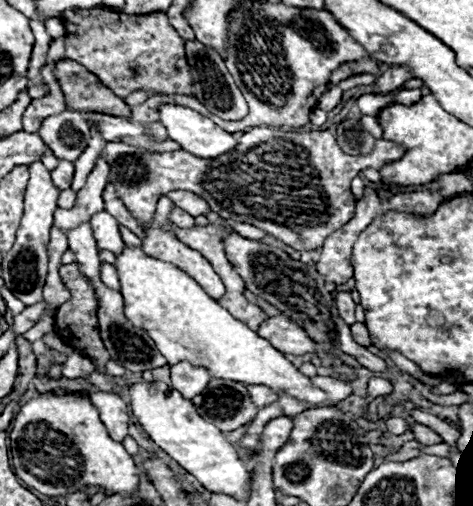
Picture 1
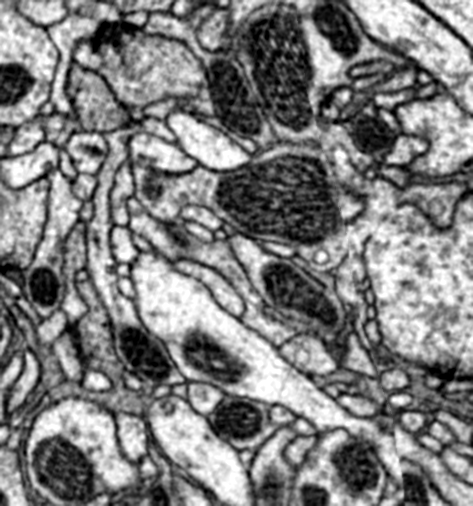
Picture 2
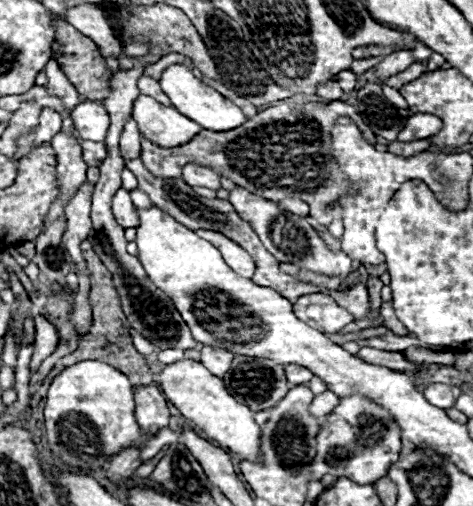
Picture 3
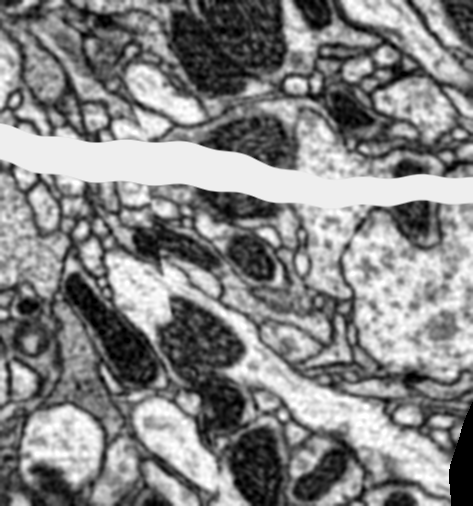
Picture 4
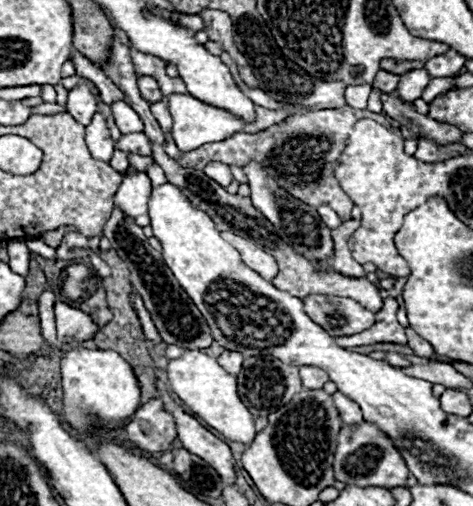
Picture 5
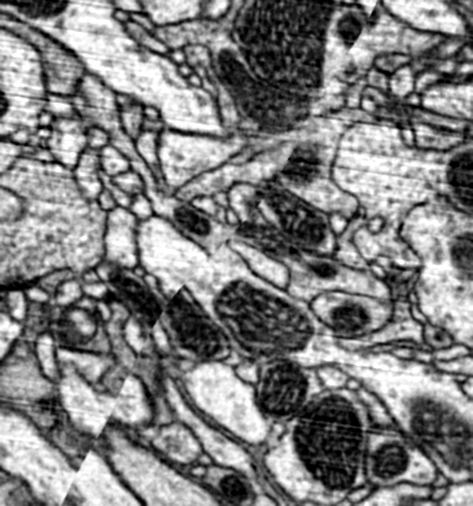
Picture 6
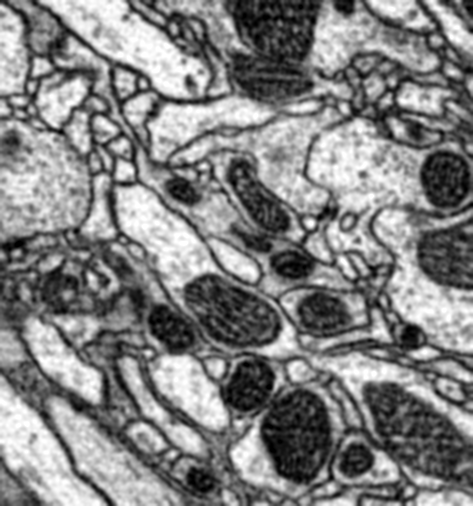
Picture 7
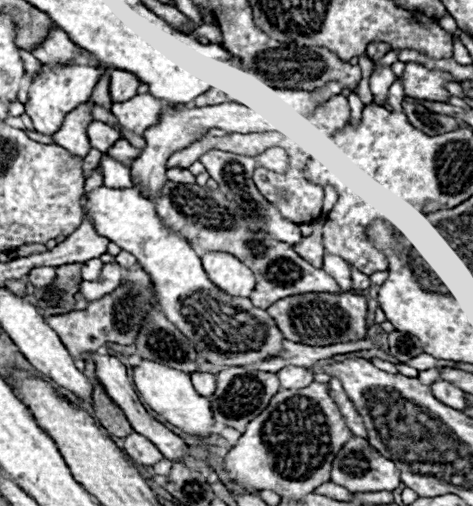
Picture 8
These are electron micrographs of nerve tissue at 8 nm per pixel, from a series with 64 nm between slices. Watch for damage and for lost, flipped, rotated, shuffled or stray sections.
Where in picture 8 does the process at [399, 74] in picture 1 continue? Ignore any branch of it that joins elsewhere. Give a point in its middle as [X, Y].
[380, 82]

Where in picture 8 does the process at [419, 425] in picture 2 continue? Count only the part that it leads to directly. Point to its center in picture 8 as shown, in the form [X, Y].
[453, 396]

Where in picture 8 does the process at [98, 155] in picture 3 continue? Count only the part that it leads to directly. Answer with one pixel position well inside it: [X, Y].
[122, 150]

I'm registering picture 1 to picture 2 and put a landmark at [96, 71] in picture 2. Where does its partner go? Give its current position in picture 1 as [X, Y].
[72, 57]

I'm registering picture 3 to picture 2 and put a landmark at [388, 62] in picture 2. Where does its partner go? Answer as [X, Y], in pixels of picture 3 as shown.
[391, 39]

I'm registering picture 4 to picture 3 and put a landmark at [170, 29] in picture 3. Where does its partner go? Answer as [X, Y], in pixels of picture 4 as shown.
[139, 34]

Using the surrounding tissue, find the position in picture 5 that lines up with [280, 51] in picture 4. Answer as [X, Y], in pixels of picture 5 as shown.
[341, 61]

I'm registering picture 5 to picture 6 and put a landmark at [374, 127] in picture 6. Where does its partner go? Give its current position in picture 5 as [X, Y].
[377, 130]

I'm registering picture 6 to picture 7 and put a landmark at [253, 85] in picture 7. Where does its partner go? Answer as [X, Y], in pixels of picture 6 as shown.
[264, 113]

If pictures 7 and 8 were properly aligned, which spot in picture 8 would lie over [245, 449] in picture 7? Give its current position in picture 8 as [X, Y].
[238, 457]

